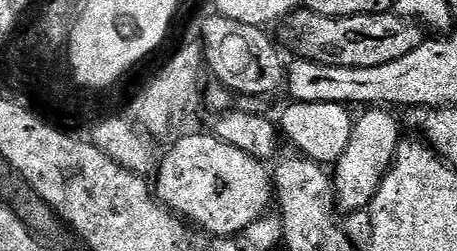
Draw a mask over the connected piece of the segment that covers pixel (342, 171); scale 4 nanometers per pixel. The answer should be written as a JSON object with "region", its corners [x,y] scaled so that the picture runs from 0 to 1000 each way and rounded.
{"region":[[[814,426],[790,450],[796,454],[781,462],[770,486],[766,570],[757,570],[757,602],[748,602],[748,633],[735,641],[724,693],[733,813],[761,849],[779,849],[786,833],[788,845],[803,837],[814,813],[880,558],[875,498],[849,454],[856,446],[847,430]]]}

